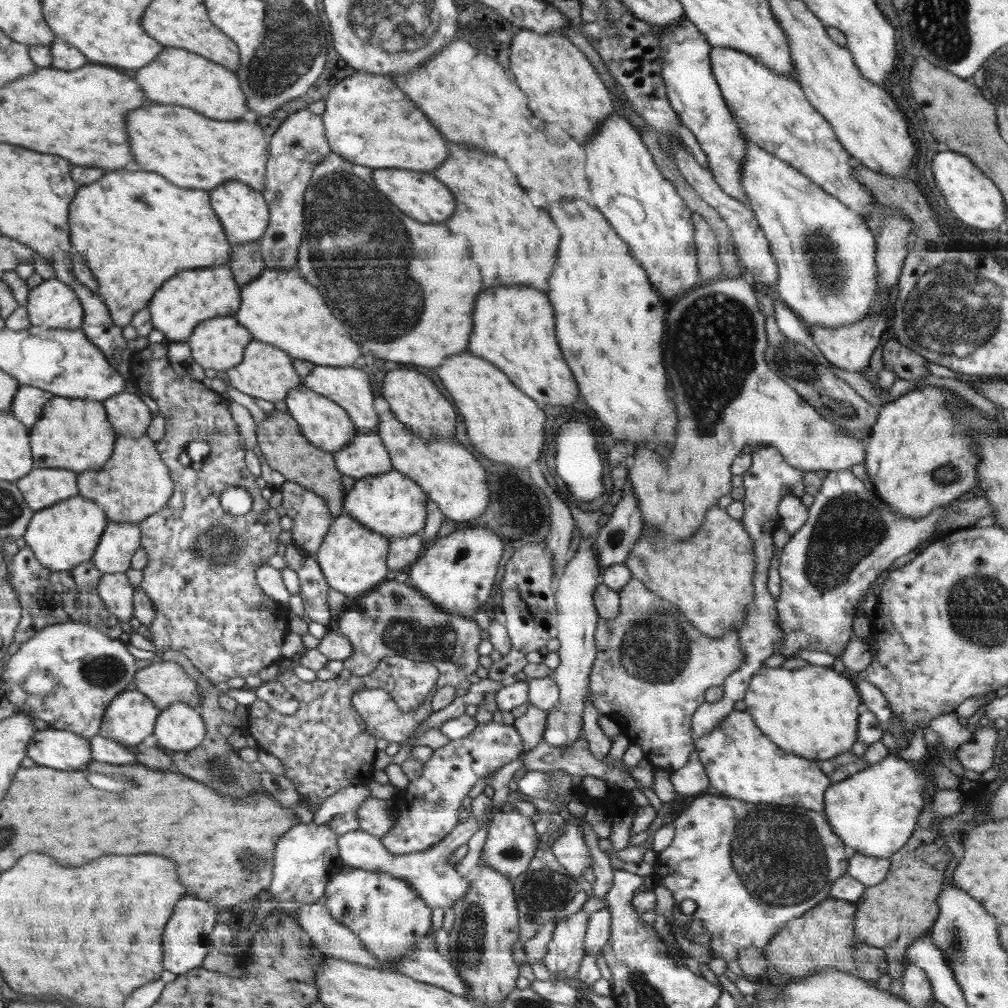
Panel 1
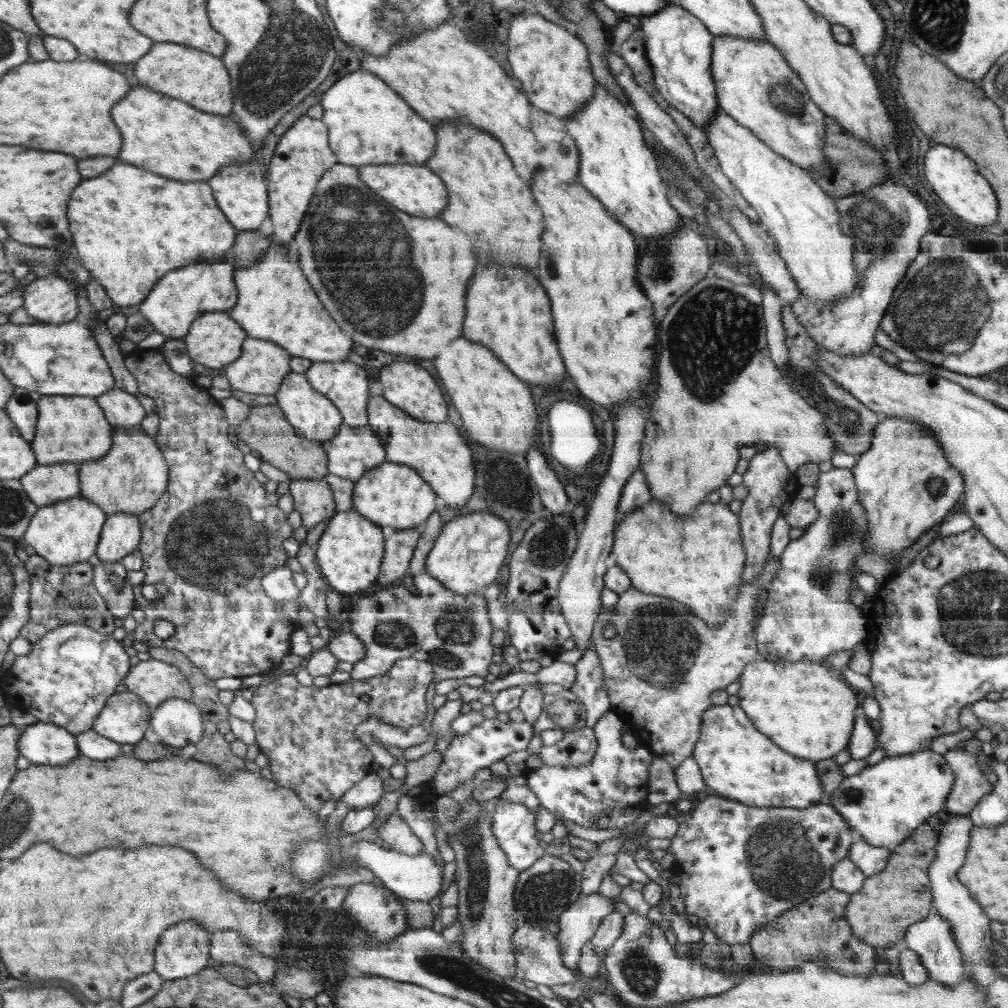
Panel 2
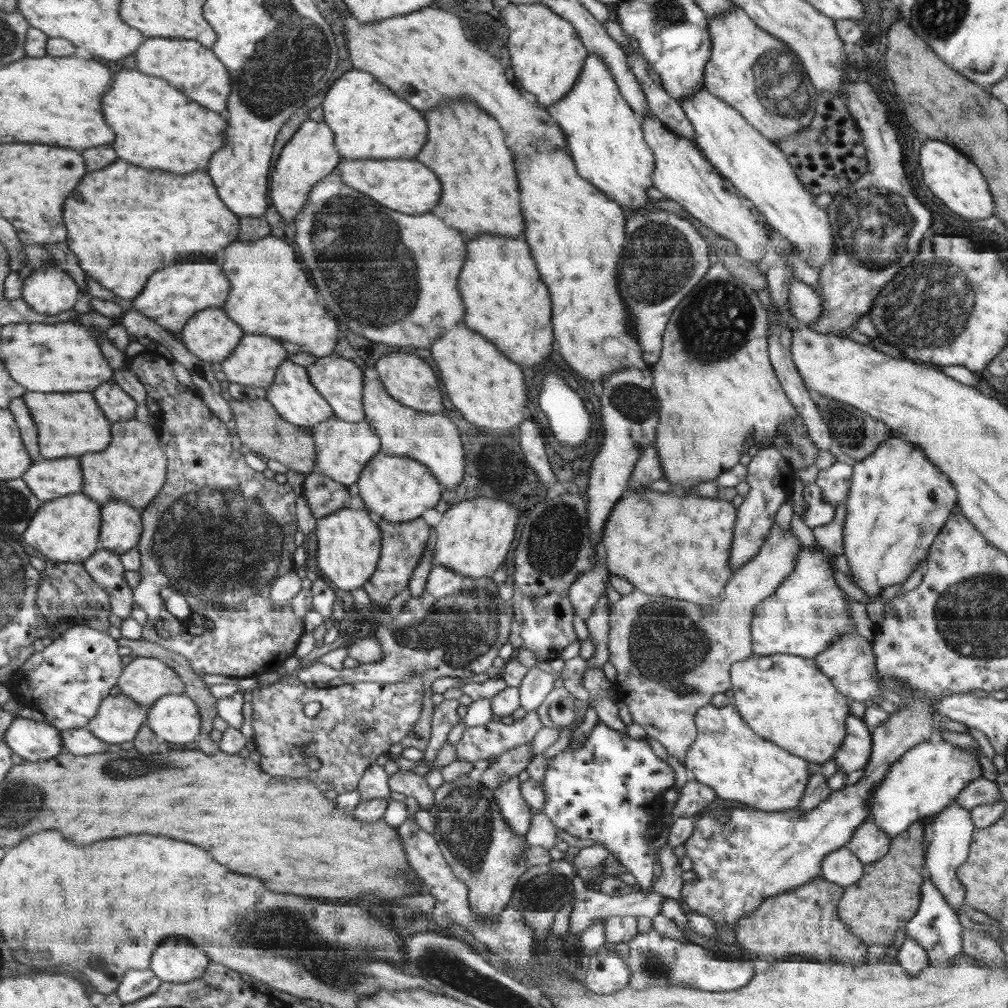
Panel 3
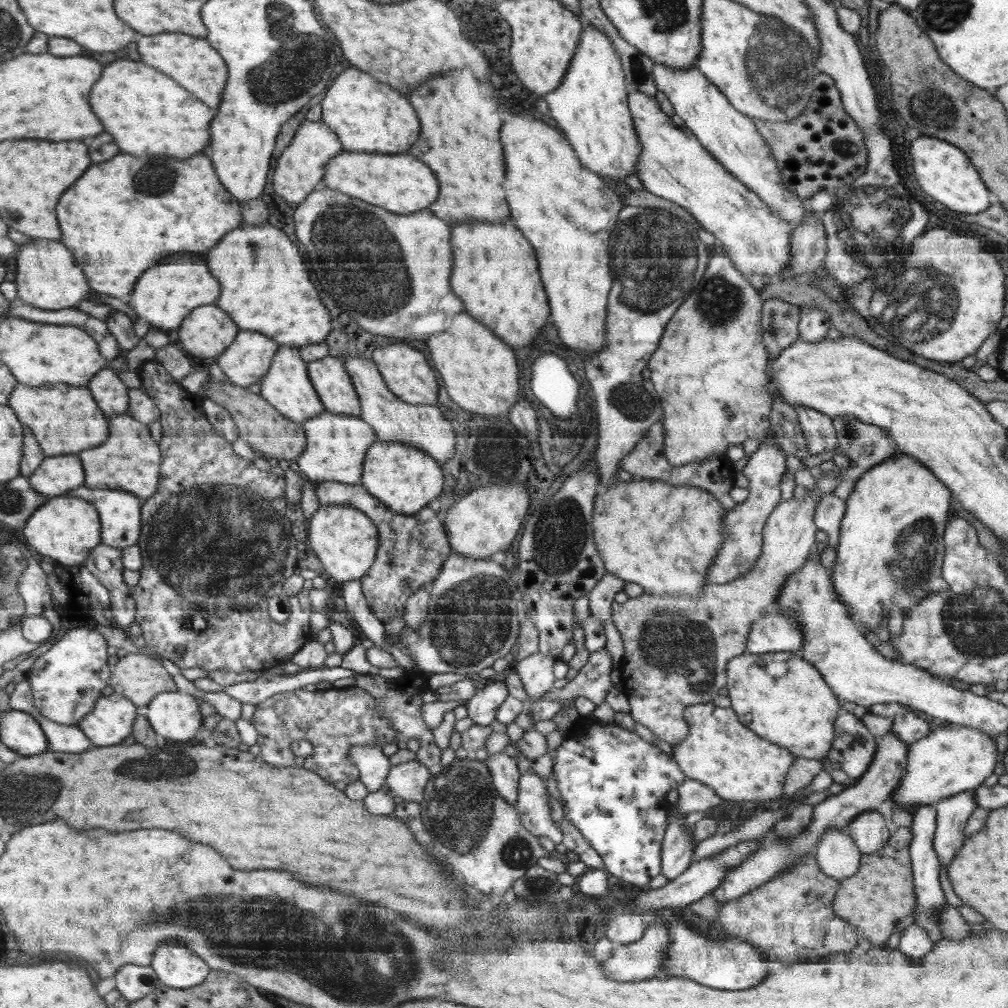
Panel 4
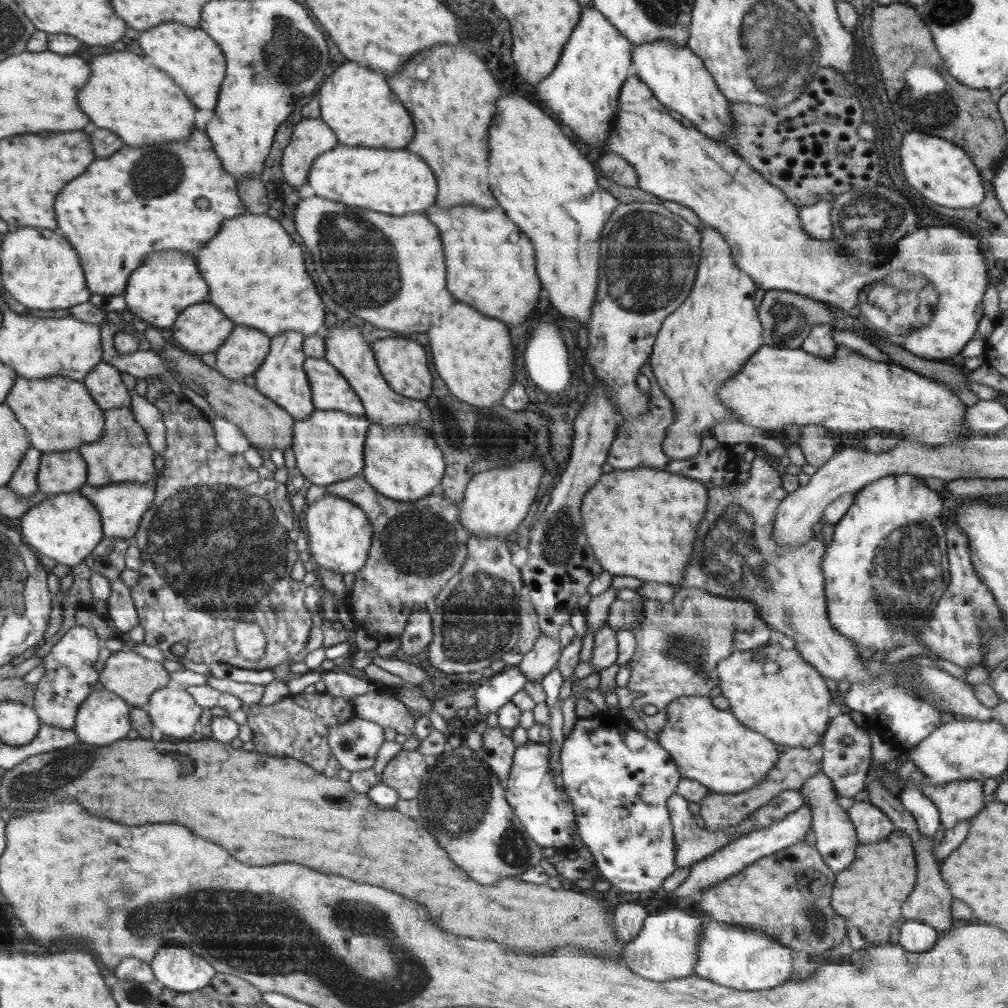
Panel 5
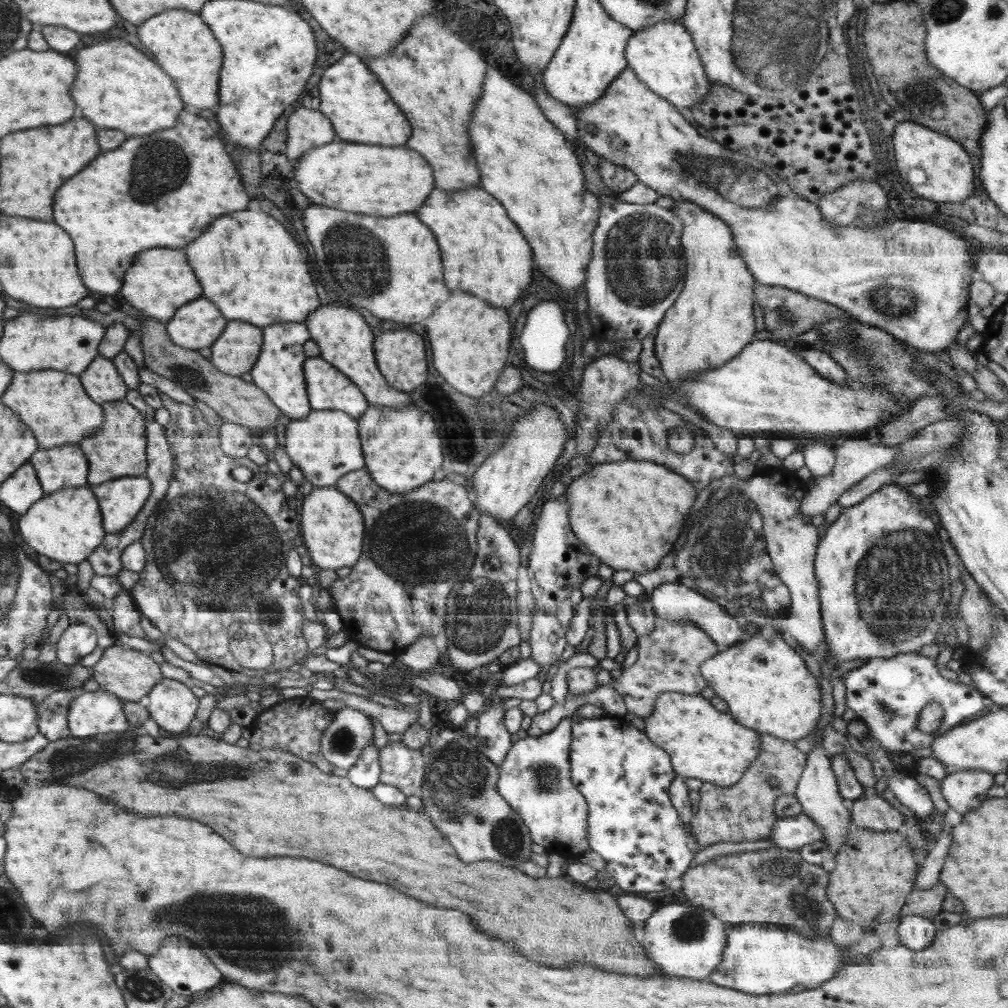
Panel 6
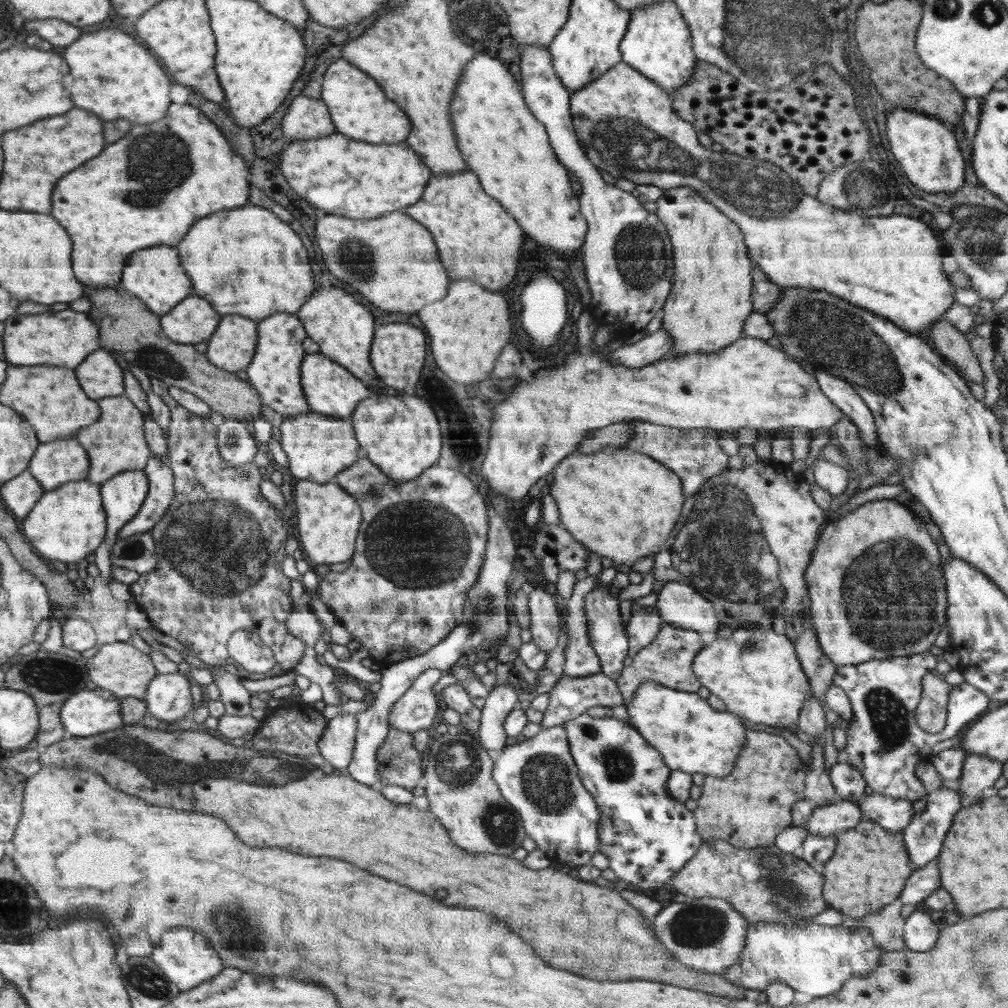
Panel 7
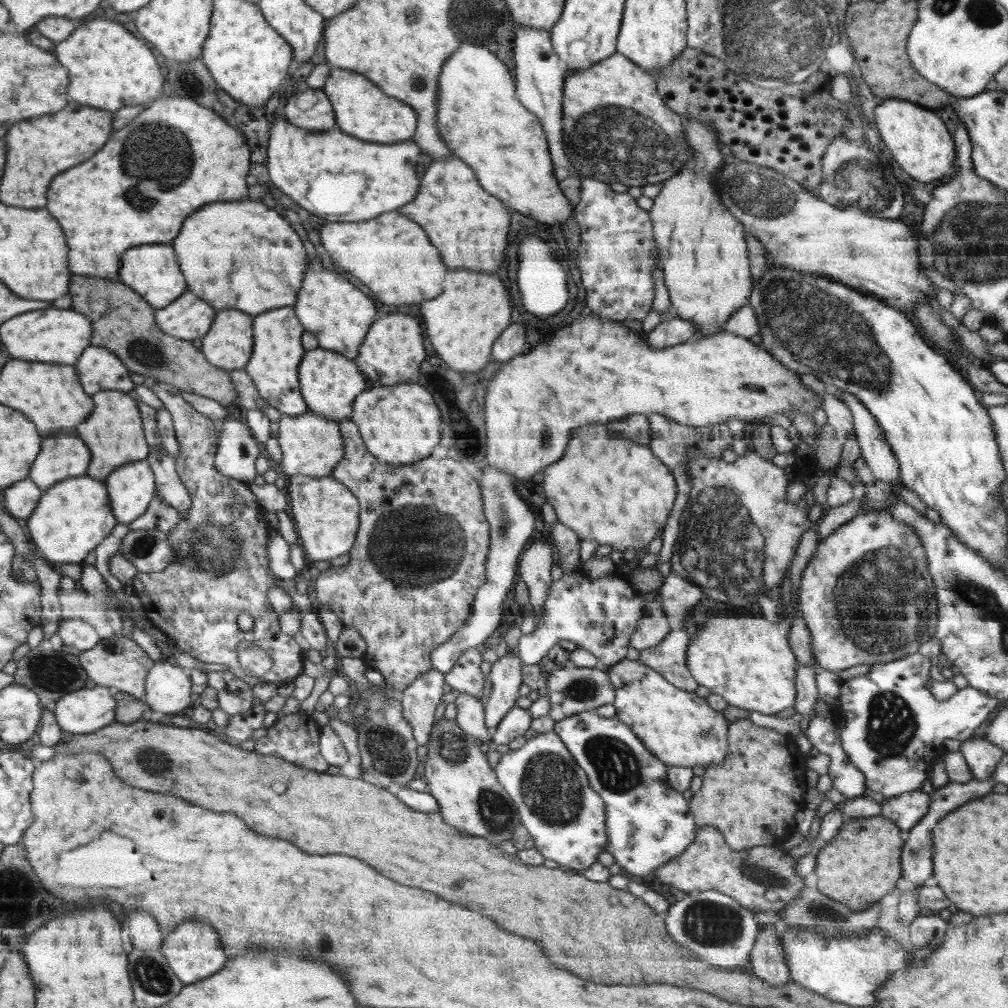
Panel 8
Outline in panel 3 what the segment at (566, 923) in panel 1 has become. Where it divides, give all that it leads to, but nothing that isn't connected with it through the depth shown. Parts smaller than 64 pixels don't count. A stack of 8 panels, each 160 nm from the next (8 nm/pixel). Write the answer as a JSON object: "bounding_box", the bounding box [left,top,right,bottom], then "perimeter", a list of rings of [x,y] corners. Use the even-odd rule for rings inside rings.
{"bounding_box":[569,875,666,935],"perimeter":[[[579,875],[572,879],[571,885],[574,888],[575,896],[570,912],[569,929],[572,934],[581,935],[587,928],[596,922],[597,918],[608,918],[616,915],[644,916],[653,919],[659,914],[661,904],[666,900],[664,895],[660,895],[652,890],[642,893],[637,888],[624,896],[608,896],[598,889],[589,889]]]}

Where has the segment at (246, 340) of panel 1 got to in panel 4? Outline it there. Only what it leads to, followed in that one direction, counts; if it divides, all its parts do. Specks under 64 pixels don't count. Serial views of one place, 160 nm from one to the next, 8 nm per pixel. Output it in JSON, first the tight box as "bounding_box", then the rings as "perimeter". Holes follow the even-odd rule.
{"bounding_box":[178,306,236,360],"perimeter":[[[200,306],[178,329],[180,348],[194,360],[219,357],[235,342],[236,324],[216,306]]]}

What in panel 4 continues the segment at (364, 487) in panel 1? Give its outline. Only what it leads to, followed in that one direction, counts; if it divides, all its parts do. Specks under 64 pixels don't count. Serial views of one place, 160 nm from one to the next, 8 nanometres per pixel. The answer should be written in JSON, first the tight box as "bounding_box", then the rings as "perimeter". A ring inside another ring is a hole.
{"bounding_box":[362,439,443,514],"perimeter":[[[377,439],[363,462],[362,486],[380,499],[391,511],[414,514],[424,509],[443,489],[443,470],[430,454],[403,442]]]}

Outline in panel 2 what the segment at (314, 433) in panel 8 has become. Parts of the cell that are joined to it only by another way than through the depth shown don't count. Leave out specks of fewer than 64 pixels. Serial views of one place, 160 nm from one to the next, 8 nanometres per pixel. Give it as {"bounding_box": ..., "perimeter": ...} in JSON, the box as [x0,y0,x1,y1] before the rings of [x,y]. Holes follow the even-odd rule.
{"bounding_box":[322,424,386,482],"perimeter":[[[342,424],[335,437],[324,441],[322,445],[323,449],[327,451],[328,469],[331,470],[331,473],[353,482],[356,482],[360,477],[364,477],[368,470],[384,464],[386,461],[386,446],[384,446],[382,439],[374,433],[368,424],[363,427]]]}

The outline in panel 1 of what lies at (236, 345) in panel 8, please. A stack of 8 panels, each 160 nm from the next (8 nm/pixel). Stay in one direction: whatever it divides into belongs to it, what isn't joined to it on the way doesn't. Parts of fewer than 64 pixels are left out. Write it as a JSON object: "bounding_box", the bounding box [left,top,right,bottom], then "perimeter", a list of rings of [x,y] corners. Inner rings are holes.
{"bounding_box":[227,340,302,404],"perimeter":[[[252,340],[246,348],[243,361],[232,369],[228,369],[227,374],[228,380],[230,380],[228,386],[248,394],[248,396],[254,396],[274,404],[286,401],[288,394],[299,388],[302,383],[292,365],[292,357],[287,351],[258,340]]]}

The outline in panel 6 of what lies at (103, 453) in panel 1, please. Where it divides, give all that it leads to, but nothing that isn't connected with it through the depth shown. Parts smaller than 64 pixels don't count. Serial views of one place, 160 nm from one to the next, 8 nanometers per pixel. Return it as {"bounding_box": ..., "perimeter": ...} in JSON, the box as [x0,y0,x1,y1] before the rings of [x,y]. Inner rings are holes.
{"bounding_box":[1,370,102,448],"perimeter":[[[46,370],[46,372],[16,372],[16,382],[12,390],[4,394],[1,402],[8,402],[32,430],[40,438],[42,448],[56,448],[64,444],[78,444],[80,440],[88,438],[97,432],[102,424],[102,408],[100,404],[92,402],[80,384],[80,376],[60,372],[60,370]]]}

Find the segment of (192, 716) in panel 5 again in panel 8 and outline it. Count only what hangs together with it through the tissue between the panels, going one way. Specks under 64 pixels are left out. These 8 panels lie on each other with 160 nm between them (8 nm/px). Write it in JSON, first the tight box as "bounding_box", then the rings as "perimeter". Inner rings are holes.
{"bounding_box":[146,660,190,714],"perimeter":[[[169,660],[153,665],[147,674],[146,697],[146,704],[152,711],[176,714],[190,704],[190,669],[188,672],[186,676],[184,668]]]}

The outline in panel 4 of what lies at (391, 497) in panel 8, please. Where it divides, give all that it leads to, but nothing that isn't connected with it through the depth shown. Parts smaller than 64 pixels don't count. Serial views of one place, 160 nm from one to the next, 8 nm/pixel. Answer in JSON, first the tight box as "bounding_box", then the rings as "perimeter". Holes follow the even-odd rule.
{"bounding_box":[316,481,452,622],"perimeter":[[[336,481],[316,483],[319,506],[344,505],[364,510],[368,518],[379,527],[380,549],[369,572],[360,579],[364,596],[373,613],[385,622],[392,616],[404,614],[407,598],[428,581],[439,576],[443,562],[452,554],[446,523],[428,505],[414,514],[398,514],[390,510],[379,498],[372,495],[361,483],[348,484]]]}

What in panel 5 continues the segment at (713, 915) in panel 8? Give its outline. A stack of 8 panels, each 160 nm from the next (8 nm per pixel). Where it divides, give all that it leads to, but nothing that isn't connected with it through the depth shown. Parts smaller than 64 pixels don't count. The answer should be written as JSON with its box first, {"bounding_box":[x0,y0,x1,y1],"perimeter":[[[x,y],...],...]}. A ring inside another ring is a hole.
{"bounding_box":[622,908,704,981],"perimeter":[[[672,908],[658,911],[646,918],[639,936],[623,948],[622,962],[642,978],[653,981],[667,981],[695,974],[695,962],[699,957],[697,944],[699,930],[704,918],[690,915],[684,909]]]}

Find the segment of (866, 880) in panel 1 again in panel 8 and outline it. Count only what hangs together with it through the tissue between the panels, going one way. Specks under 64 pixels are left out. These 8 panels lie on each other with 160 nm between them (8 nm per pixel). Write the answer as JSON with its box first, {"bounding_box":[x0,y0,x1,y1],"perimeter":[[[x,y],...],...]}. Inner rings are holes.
{"bounding_box":[879,790,931,832],"perimeter":[[[918,790],[898,797],[885,798],[879,816],[888,818],[888,821],[908,832],[924,818],[930,808],[930,799],[931,794]]]}

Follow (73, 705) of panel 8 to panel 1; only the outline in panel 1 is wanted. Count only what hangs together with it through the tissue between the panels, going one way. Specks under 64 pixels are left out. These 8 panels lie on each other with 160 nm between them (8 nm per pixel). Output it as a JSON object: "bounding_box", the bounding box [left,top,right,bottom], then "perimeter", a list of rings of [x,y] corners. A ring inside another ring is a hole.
{"bounding_box":[99,688,161,749],"perimeter":[[[133,688],[119,694],[104,716],[99,735],[129,749],[155,730],[161,710],[142,691]]]}

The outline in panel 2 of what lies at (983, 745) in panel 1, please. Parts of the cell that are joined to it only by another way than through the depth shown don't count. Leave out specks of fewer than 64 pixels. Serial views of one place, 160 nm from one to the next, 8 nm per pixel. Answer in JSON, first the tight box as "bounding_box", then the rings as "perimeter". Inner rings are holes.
{"bounding_box":[944,738,994,816],"perimeter":[[[974,738],[944,754],[946,763],[955,772],[954,786],[946,799],[945,809],[949,814],[968,816],[980,799],[994,788],[984,776],[981,747],[979,739]]]}

